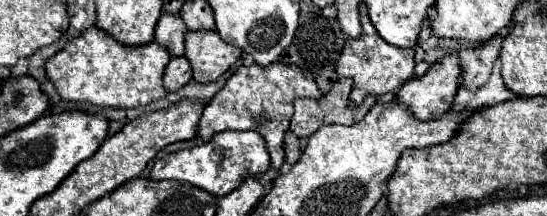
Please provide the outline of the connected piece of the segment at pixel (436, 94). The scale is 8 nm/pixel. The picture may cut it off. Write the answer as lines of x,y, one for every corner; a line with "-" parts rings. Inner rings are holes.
444,56
422,78
412,78
398,92
396,100
410,108
416,120
436,120
454,102
460,86
460,60

